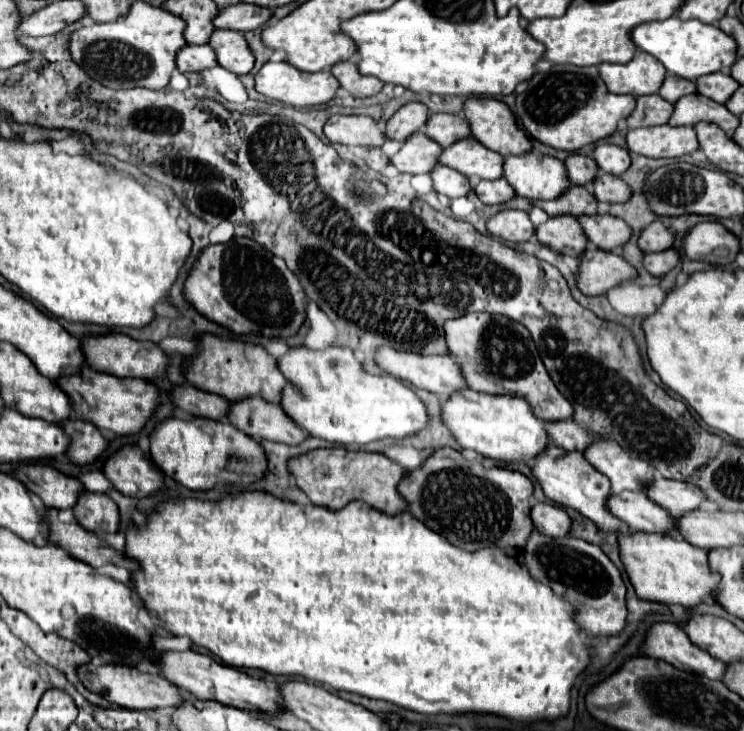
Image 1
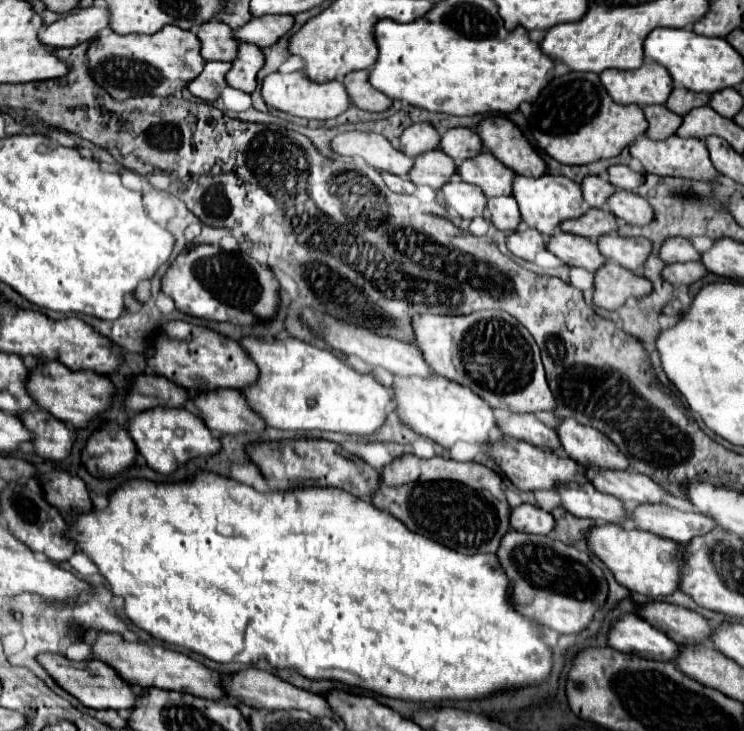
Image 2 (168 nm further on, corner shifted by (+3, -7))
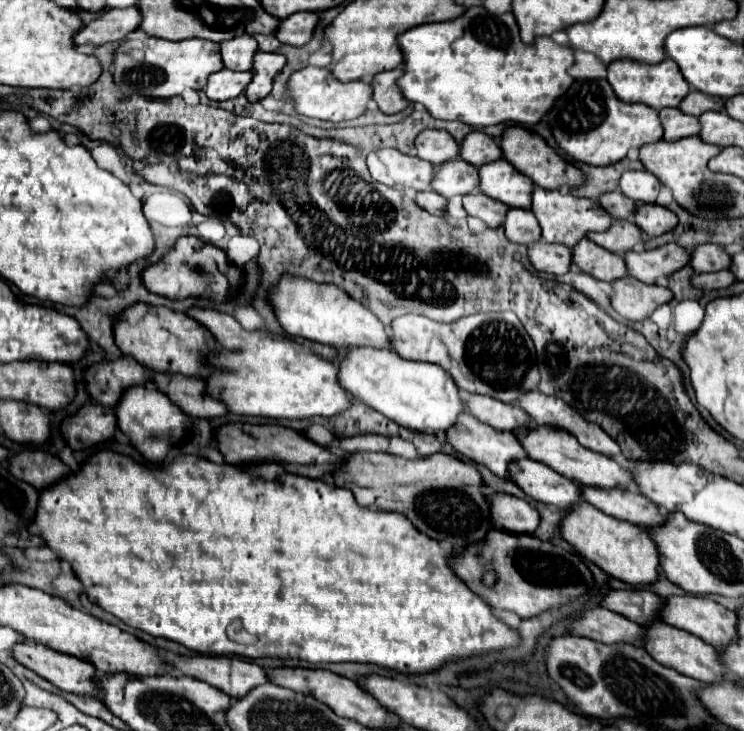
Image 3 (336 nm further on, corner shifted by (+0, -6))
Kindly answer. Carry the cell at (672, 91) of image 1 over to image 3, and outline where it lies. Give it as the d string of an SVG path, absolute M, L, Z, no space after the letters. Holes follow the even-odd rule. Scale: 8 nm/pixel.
M690 91L678 105L678 109L686 115L694 115L698 117L700 113L704 111L710 111L710 109L716 109L716 111L722 111L724 109L724 99L722 97L714 97L714 95L704 95L700 91Z

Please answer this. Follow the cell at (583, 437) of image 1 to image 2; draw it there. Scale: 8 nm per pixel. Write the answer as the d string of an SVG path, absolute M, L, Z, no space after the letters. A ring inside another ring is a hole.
M495 412L495 416L497 416L497 428L501 428L503 436L525 440L539 448L561 452L561 442L559 442L557 432L545 426L543 422L539 422L533 414Z

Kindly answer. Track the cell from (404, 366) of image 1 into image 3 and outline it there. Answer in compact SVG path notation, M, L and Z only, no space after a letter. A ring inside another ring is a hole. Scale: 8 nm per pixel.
M282 277L272 291L272 305L284 331L330 347L374 347L392 349L388 329L364 305L344 295L338 287L318 285L300 277Z

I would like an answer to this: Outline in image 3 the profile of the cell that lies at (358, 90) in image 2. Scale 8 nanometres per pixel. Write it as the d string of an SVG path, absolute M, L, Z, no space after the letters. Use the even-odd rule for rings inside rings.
M400 67L392 71L382 71L372 77L372 99L376 101L382 113L398 113L406 107L406 99L402 91L396 87L396 79L400 77Z

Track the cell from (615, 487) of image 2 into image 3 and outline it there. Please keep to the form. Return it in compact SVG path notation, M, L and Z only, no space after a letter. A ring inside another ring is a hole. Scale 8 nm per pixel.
M532 427L532 431L518 431L520 443L528 447L528 457L548 465L550 469L558 471L560 475L568 475L580 485L586 487L600 487L600 489L630 489L634 485L632 471L616 463L614 459L608 459L606 455L588 451L586 447L580 447L572 435L566 435L566 431L552 431L550 427Z

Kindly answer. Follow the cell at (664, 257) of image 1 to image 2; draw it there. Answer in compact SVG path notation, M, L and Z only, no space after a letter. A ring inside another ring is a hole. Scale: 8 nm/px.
M687 262L687 264L669 264L663 270L663 278L671 284L683 284L691 286L697 280L705 278L709 270L703 266L703 262Z

